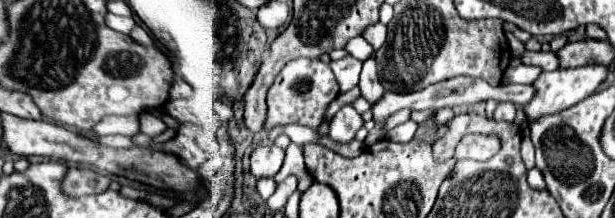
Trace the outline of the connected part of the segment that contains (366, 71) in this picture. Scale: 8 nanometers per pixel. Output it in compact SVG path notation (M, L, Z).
M366 59L364 61L364 67L362 67L362 73L360 73L360 91L362 91L362 97L374 105L374 101L380 101L382 99L382 91L384 87L380 85L378 81L378 75L376 75L376 61L374 59Z

